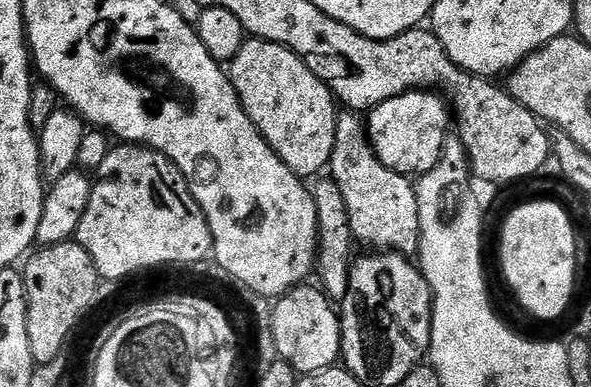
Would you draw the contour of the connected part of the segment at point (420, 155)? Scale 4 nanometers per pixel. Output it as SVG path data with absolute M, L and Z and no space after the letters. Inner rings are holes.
M416 90L381 102L381 106L371 109L366 121L367 137L379 160L397 174L418 178L432 172L442 160L443 148L453 128L453 112L438 91Z

